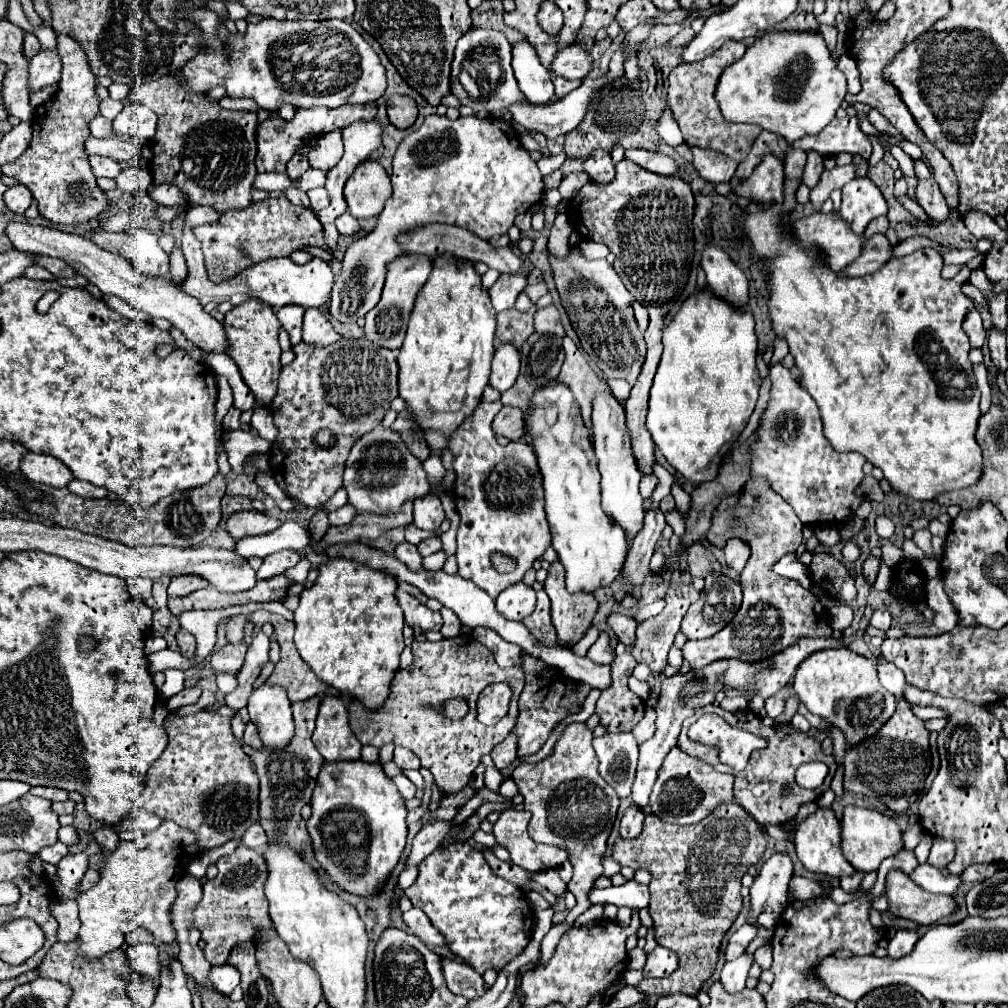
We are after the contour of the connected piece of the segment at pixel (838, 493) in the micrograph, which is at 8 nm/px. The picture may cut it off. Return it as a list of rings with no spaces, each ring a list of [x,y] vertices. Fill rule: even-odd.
[[[776,364],[770,368],[770,378],[772,390],[760,422],[760,440],[752,446],[752,476],[766,476],[772,490],[778,492],[808,526],[824,522],[838,524],[850,518],[862,504],[856,488],[864,478],[862,464],[866,458],[862,454],[834,452],[822,432],[816,402],[804,392],[790,370]]]

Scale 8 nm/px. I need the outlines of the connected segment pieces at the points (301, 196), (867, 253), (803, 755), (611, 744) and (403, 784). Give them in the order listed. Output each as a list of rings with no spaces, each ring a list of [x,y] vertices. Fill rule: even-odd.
[[[296,186],[286,188],[286,190],[284,190],[284,196],[286,196],[292,204],[302,204],[302,206],[308,206],[308,196],[306,196],[300,188],[296,188]]]
[[[874,234],[872,238],[868,238],[864,242],[864,252],[862,256],[858,256],[848,268],[844,268],[844,272],[840,272],[838,276],[848,276],[848,278],[856,278],[856,276],[864,276],[864,274],[872,274],[878,268],[882,268],[892,256],[892,246],[888,244],[888,238],[884,234]]]
[[[718,706],[710,708],[714,712],[718,712],[726,722],[730,724],[736,724],[738,728],[742,730],[748,730],[760,738],[764,738],[768,744],[766,748],[762,750],[754,750],[750,760],[748,760],[748,766],[744,768],[744,772],[736,774],[736,802],[760,824],[786,824],[790,820],[794,820],[798,808],[804,804],[804,802],[814,802],[818,800],[828,788],[830,788],[830,782],[834,778],[834,772],[836,772],[836,762],[832,756],[826,756],[822,754],[820,750],[820,742],[800,730],[796,730],[794,726],[790,724],[778,724],[778,726],[764,726],[762,720],[750,712],[750,710],[738,710],[738,712],[724,712],[720,710]],[[806,762],[824,762],[830,772],[824,780],[822,786],[818,786],[816,790],[804,790],[796,784],[794,780],[794,772],[800,764],[806,764]],[[784,792],[790,792],[790,796],[794,798],[788,798]]]
[[[606,734],[592,740],[594,752],[598,756],[600,776],[616,790],[618,798],[624,800],[630,794],[636,762],[638,762],[638,744],[632,734]]]
[[[394,776],[392,782],[396,784],[396,788],[398,788],[398,792],[402,794],[404,800],[410,800],[416,794],[416,786],[406,776]]]

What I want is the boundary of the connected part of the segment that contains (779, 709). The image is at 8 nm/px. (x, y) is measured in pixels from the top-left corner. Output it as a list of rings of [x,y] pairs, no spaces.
[[[770,696],[766,700],[766,712],[768,712],[770,718],[778,718],[784,712],[784,700],[776,698],[776,696]]]

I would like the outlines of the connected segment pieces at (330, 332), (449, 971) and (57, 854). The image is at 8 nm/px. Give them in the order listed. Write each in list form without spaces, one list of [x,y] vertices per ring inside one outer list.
[[[308,308],[304,312],[304,330],[302,330],[302,342],[306,344],[314,344],[314,346],[328,346],[338,342],[342,336],[332,328],[330,320],[326,320],[326,316],[316,310],[316,308]]]
[[[440,956],[440,962],[442,962],[444,980],[446,980],[446,986],[450,992],[462,994],[468,1000],[480,998],[486,992],[482,976],[474,968],[470,968],[468,964],[456,962],[446,956]]]
[[[58,840],[56,844],[48,846],[48,848],[42,848],[42,850],[38,852],[38,856],[40,856],[44,862],[48,862],[48,864],[58,864],[60,858],[66,856],[66,854],[68,854],[68,846],[62,844],[60,840]]]

